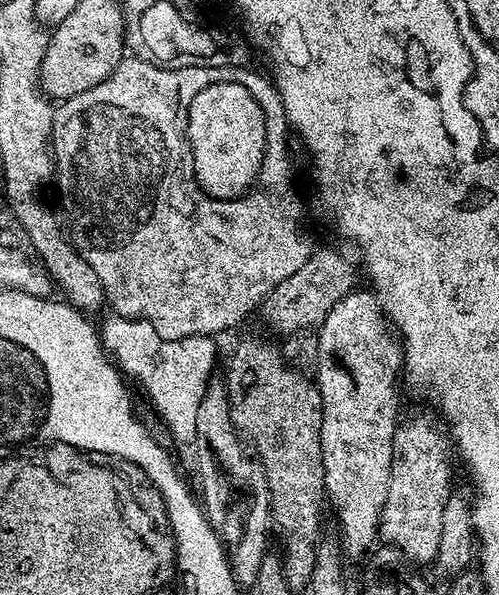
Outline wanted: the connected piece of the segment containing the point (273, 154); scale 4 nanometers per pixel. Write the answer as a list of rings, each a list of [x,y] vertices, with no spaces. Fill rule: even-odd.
[[[132,56],[121,59],[121,63],[103,80],[103,84],[95,84],[95,88],[87,88],[87,92],[79,92],[79,96],[64,99],[53,112],[53,136],[51,139],[51,157],[55,167],[55,190],[61,193],[61,202],[65,205],[67,222],[67,237],[73,244],[73,249],[83,256],[99,272],[101,283],[105,289],[108,305],[114,315],[121,315],[129,319],[149,321],[155,331],[169,341],[177,341],[181,337],[199,337],[201,335],[218,336],[224,330],[237,326],[249,313],[256,311],[265,301],[272,290],[287,276],[299,272],[303,264],[312,256],[315,246],[309,243],[301,221],[305,218],[305,206],[301,203],[301,194],[297,191],[297,174],[293,171],[293,154],[291,152],[291,127],[287,115],[281,118],[281,146],[273,146],[273,110],[269,104],[279,104],[281,97],[276,86],[268,77],[256,74],[253,68],[246,69],[240,76],[239,82],[249,90],[251,96],[262,109],[262,116],[266,126],[265,164],[261,167],[259,181],[248,192],[238,198],[212,198],[198,186],[193,172],[192,148],[189,146],[188,110],[193,98],[218,77],[219,71],[206,66],[188,66],[178,70],[168,70],[155,64],[147,64],[143,60]],[[278,158],[281,166],[270,166]]]

